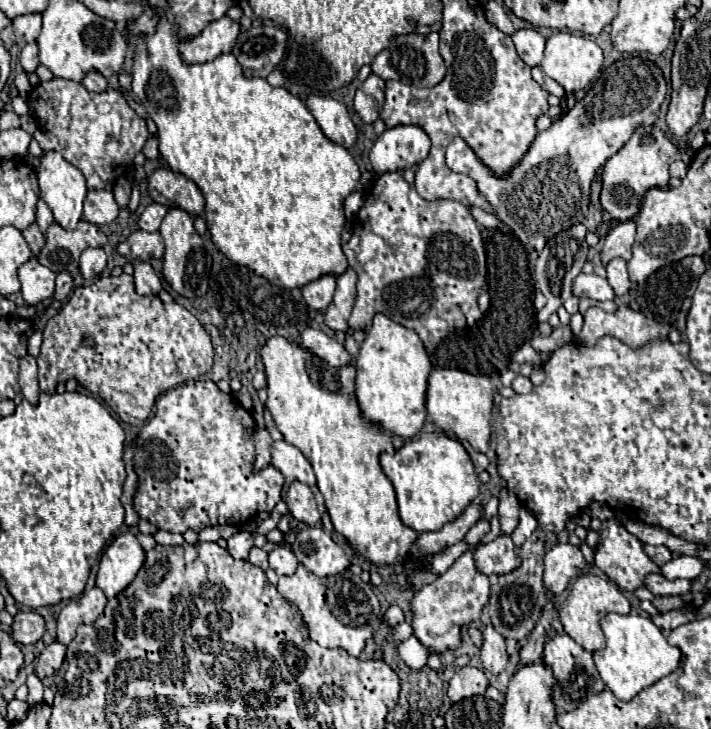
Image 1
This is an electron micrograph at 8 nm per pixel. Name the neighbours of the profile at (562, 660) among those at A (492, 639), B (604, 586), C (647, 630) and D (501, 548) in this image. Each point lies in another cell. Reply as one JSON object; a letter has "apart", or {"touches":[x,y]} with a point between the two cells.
{"A":"apart","B":{"touches":[577,642]},"C":{"touches":[598,671]},"D":"apart"}

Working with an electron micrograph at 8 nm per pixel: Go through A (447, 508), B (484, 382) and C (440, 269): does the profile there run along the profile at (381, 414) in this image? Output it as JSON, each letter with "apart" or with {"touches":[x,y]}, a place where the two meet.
{"A":{"touches":[413,436]},"B":{"touches":[426,394]},"C":{"touches":[401,325]}}

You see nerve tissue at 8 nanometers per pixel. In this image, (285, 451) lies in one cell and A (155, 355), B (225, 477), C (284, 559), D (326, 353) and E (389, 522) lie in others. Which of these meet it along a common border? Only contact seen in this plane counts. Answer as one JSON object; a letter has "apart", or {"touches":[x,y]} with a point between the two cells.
{"A":"apart","B":{"touches":[279,471]},"C":"apart","D":"apart","E":{"touches":[305,458]}}

